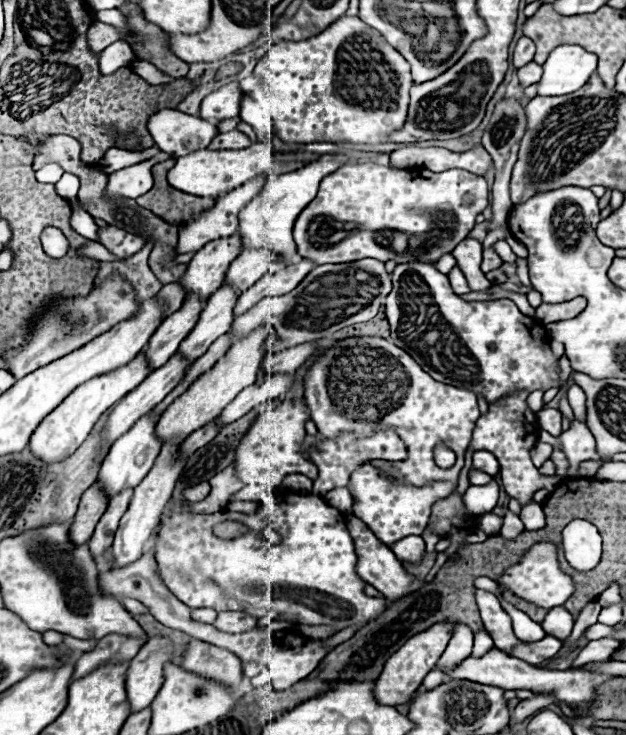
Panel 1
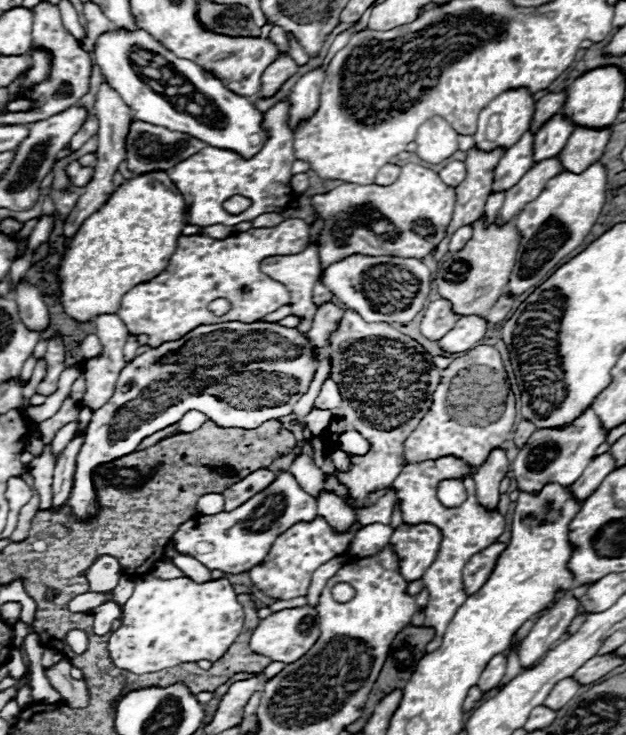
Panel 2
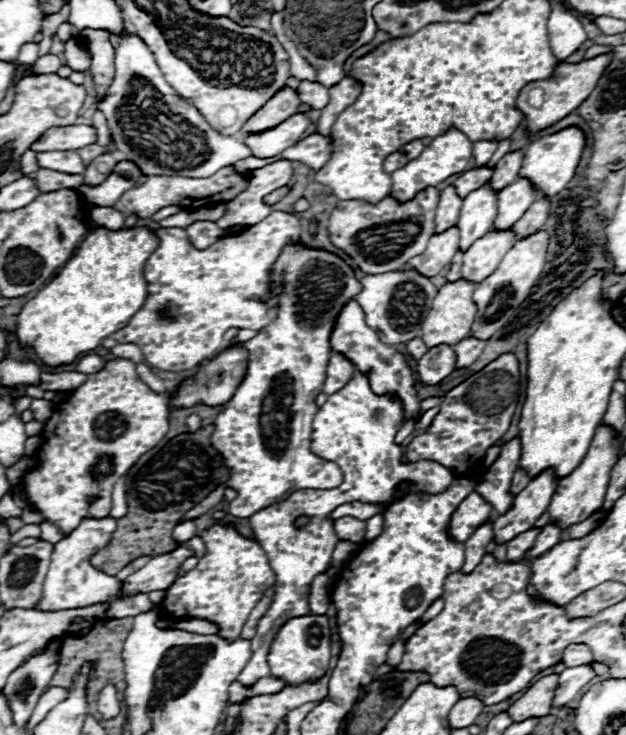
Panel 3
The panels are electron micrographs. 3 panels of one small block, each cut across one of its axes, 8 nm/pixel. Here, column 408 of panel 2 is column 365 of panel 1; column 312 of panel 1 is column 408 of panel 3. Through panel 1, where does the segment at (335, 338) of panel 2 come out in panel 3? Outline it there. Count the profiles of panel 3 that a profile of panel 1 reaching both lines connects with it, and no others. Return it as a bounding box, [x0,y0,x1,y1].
[330,300,438,430]

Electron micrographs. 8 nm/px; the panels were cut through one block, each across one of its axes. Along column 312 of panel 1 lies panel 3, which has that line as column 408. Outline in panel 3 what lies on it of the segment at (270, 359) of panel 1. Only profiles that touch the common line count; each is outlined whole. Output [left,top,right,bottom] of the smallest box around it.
[406,338,428,360]

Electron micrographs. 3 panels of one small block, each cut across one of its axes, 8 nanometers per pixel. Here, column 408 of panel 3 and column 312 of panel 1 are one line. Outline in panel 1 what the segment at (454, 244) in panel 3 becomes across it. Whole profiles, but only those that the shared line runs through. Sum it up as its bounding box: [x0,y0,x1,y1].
[234,258,316,316]

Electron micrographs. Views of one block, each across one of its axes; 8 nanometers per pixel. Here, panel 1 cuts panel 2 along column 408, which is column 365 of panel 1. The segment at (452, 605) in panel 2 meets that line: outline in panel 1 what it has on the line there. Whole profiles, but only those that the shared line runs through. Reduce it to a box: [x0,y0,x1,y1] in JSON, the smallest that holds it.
[348,464,454,546]

